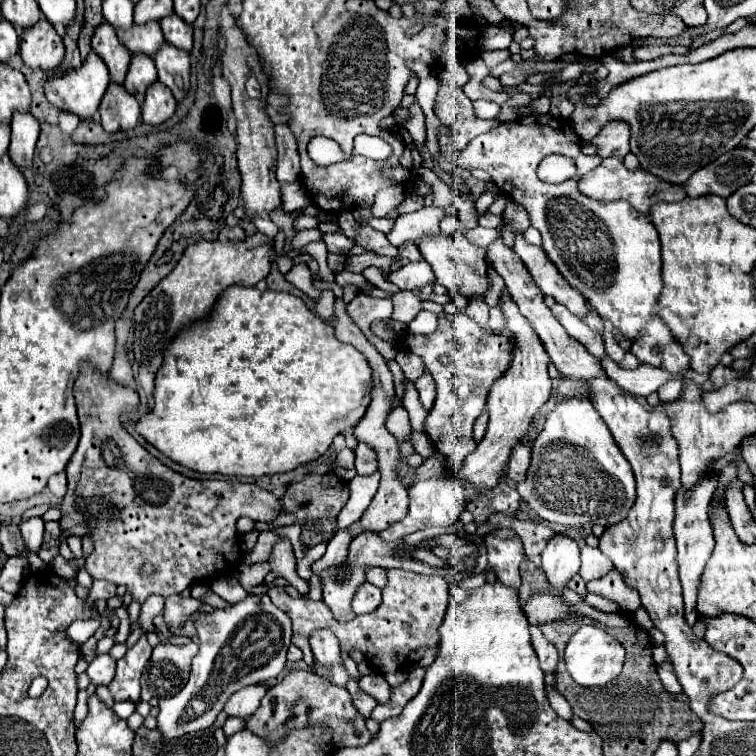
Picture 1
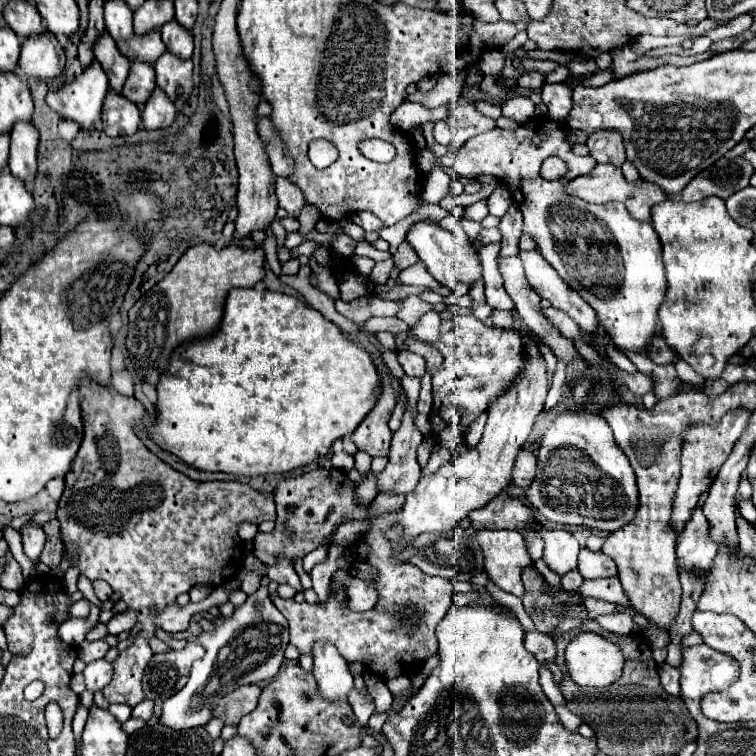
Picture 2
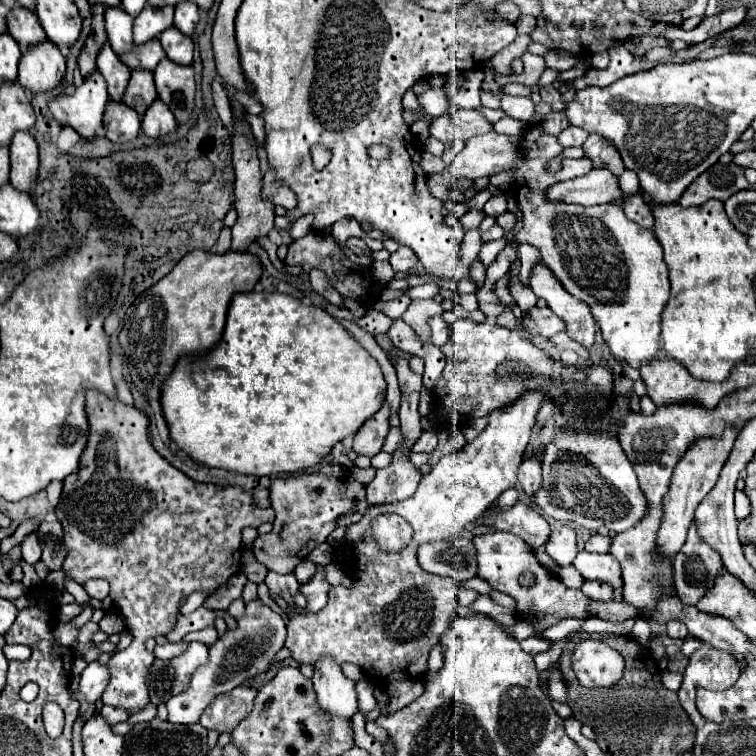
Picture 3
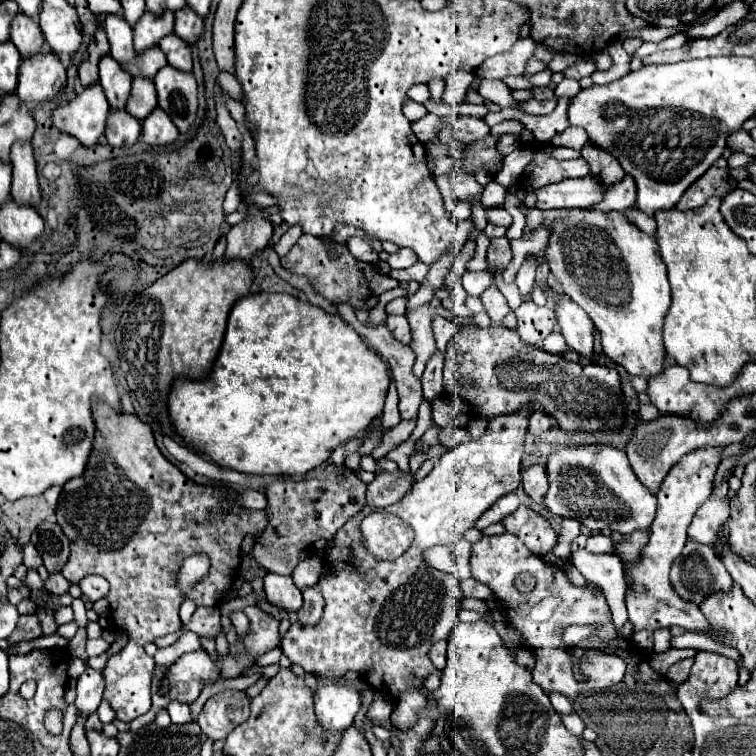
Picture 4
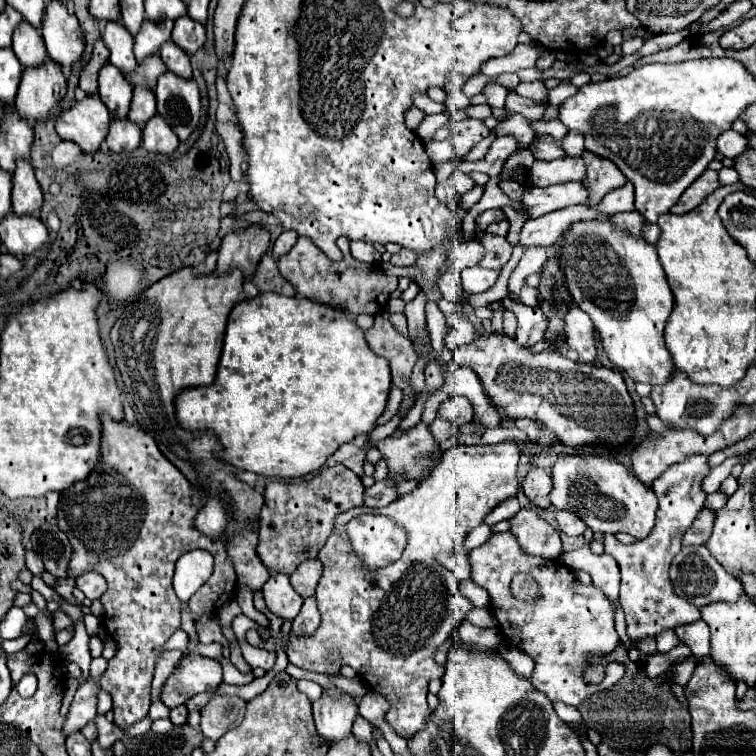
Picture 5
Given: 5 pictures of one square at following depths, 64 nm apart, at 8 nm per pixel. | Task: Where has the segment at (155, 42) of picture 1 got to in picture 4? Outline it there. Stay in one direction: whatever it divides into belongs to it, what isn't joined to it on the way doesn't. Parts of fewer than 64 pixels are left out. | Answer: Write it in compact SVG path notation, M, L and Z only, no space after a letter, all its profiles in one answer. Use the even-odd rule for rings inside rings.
M152 48L152 52L144 52L144 56L136 56L136 64L128 64L128 68L124 68L132 78L148 78L152 80L156 76L156 72L160 68L164 68L166 56L164 52L160 52L160 48Z

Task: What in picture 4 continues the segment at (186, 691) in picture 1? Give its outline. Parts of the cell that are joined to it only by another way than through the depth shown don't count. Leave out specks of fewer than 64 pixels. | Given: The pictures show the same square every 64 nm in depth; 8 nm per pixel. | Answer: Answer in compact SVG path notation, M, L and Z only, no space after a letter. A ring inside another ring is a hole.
M246 606L244 613L250 620L250 632L246 638L238 640L234 646L230 646L230 654L218 662L220 668L220 680L224 678L236 678L242 674L244 668L252 666L252 658L258 654L264 654L278 646L278 622L262 612L256 606ZM172 702L172 704L168 704L166 710L168 710L168 714L170 714L174 724L186 724L186 722L192 720L192 716L190 716L190 704Z

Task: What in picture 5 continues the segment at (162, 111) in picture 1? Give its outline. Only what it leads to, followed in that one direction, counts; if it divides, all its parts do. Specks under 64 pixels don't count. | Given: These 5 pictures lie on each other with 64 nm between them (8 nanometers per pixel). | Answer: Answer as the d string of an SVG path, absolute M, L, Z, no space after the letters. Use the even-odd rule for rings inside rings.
M154 116L142 130L142 146L148 152L170 156L178 148L178 144L180 142L176 140L176 134L168 128L168 124L164 124L160 116Z

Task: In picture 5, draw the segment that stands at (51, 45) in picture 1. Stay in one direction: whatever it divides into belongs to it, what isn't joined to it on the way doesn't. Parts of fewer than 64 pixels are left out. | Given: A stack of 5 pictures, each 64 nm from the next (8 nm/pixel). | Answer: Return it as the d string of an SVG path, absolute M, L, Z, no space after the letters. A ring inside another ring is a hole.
M46 60L44 66L24 70L14 110L20 118L28 122L42 122L58 106L60 98L66 94L66 78L52 60Z

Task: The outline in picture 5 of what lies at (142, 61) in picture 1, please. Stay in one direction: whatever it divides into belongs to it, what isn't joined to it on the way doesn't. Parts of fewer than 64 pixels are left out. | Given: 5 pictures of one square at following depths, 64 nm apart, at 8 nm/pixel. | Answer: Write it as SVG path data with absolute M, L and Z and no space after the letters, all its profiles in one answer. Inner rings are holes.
M134 88L134 98L130 104L128 120L132 120L138 126L146 126L152 116L156 116L154 92L148 92L146 88Z

